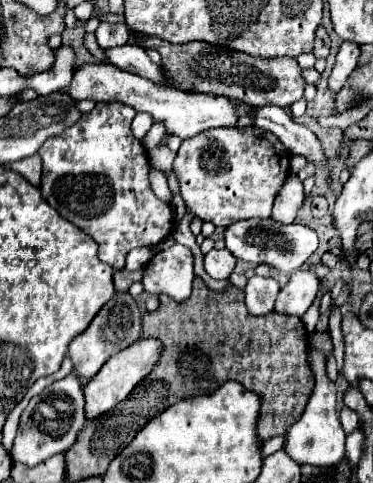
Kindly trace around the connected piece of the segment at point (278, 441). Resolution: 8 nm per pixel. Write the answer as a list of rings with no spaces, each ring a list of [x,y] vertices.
[[[284,435],[270,437],[268,441],[264,441],[264,443],[262,443],[262,455],[264,455],[264,457],[268,457],[268,455],[276,453],[278,449],[282,449],[282,447],[284,447],[284,443],[286,443],[286,437],[284,437]]]

